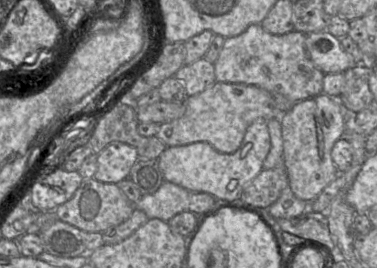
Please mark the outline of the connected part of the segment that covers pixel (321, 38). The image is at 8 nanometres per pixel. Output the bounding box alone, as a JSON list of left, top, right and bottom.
[305,31,354,74]

